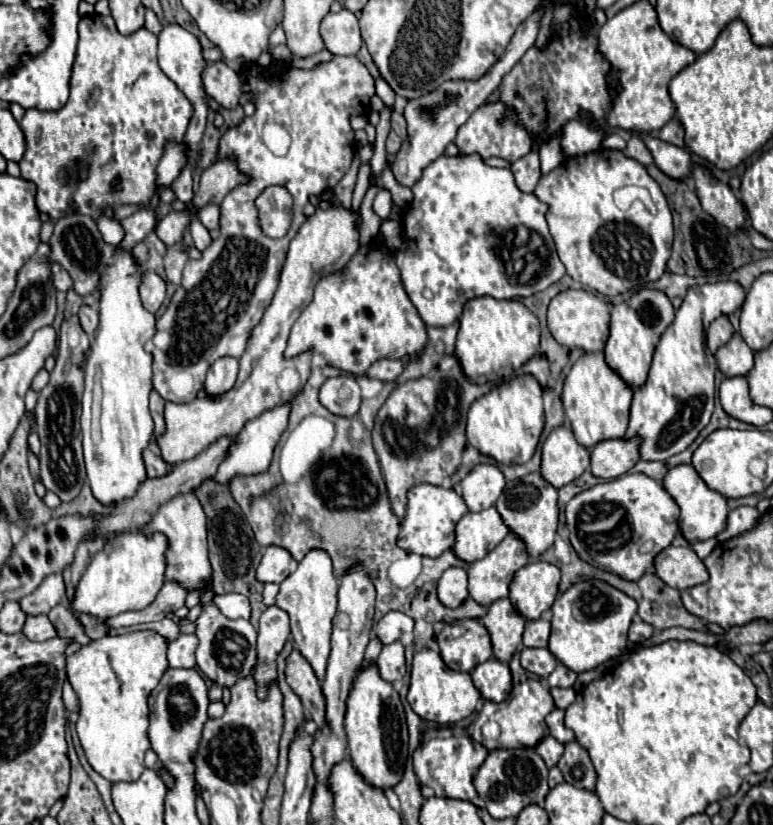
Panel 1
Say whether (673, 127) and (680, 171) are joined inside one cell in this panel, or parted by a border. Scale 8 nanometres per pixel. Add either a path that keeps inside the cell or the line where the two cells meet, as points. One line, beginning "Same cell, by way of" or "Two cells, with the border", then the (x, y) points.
Two cells, with the border (657, 134), (661, 140), (685, 148)

